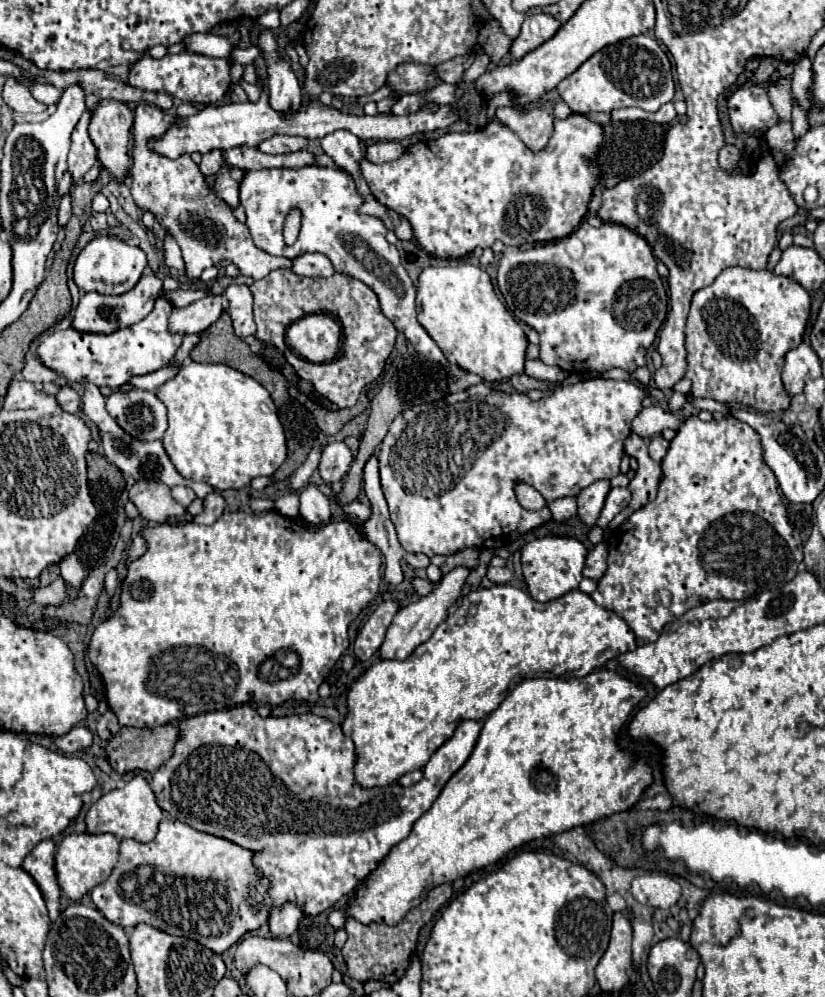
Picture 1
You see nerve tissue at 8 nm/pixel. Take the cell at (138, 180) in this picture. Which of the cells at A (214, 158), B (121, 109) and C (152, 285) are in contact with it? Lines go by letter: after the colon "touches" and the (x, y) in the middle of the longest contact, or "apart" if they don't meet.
A: touches (201, 171)
B: touches (133, 119)
C: apart

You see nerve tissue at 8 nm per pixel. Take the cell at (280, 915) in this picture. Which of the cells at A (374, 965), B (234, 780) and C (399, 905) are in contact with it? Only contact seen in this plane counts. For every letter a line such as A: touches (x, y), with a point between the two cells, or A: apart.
A: apart
B: touches (293, 903)
C: apart

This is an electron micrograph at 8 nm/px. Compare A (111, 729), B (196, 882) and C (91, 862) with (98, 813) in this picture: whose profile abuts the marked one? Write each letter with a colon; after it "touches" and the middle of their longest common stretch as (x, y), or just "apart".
A: apart
B: touches (146, 841)
C: touches (104, 833)

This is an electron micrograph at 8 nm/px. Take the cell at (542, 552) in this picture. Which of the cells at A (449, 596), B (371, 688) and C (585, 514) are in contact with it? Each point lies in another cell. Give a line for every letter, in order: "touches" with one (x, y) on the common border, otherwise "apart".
A: apart
B: touches (550, 599)
C: apart

